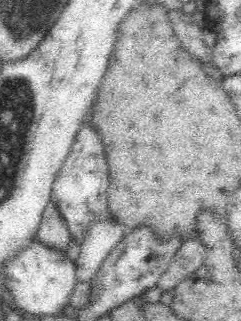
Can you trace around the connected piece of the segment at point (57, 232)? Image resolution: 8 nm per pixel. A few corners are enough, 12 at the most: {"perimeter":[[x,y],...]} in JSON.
{"perimeter":[[54,201],[42,210],[36,235],[67,249],[68,222]]}

